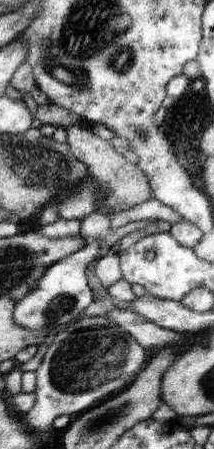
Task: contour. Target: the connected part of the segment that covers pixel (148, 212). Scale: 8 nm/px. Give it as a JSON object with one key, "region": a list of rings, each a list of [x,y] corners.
{"region":[[[151,198],[148,202],[143,203],[143,205],[133,207],[133,209],[125,211],[125,213],[115,215],[115,217],[111,218],[111,226],[115,230],[128,222],[135,222],[136,220],[166,220],[173,224],[181,219],[183,219],[181,215],[173,210],[172,207]]]}

